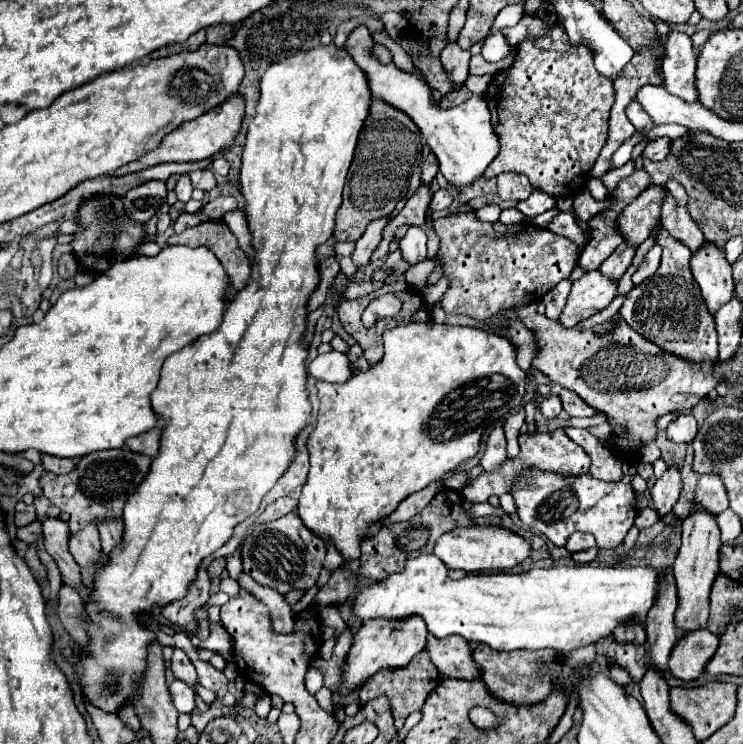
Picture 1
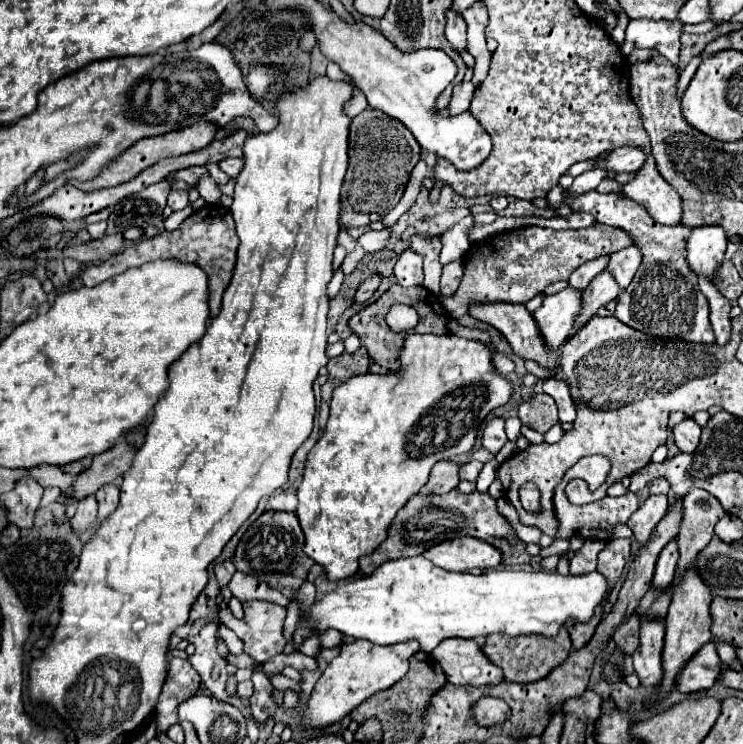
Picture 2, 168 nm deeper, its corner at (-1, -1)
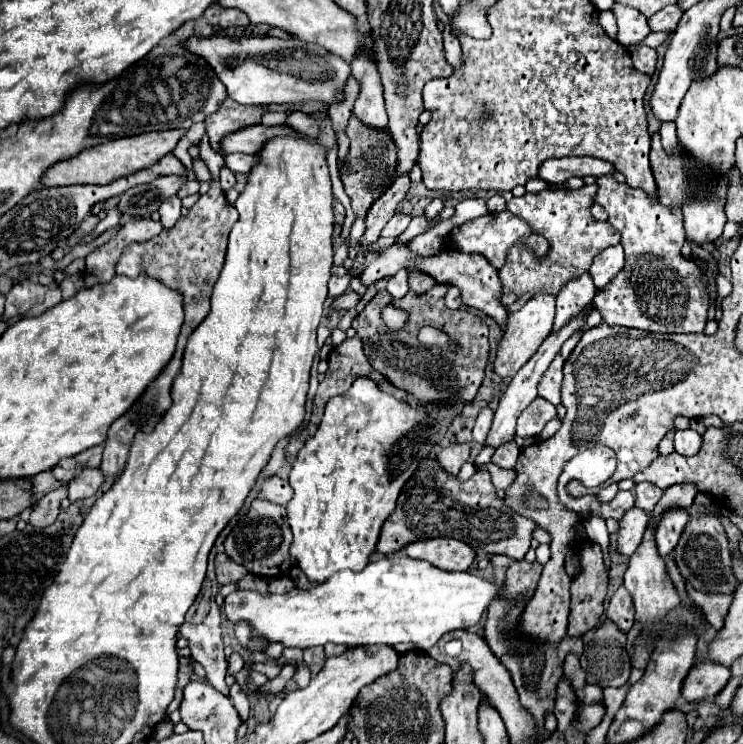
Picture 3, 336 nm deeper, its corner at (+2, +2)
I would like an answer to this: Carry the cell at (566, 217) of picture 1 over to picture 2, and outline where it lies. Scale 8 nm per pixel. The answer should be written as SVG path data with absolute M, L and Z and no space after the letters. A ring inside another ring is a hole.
M595 167L595 169L591 169L591 171L587 171L587 173L579 175L579 177L575 177L573 185L569 187L569 193L575 197L575 195L583 195L583 193L593 191L603 181L603 177L607 177L607 175L609 175L607 169Z

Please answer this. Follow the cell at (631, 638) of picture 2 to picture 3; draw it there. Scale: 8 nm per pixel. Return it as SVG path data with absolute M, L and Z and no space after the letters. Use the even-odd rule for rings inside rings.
M620 586L614 596L610 598L610 606L608 606L608 618L614 620L620 630L628 632L632 622L634 622L634 604L632 604L632 596L628 594L628 590L624 586Z

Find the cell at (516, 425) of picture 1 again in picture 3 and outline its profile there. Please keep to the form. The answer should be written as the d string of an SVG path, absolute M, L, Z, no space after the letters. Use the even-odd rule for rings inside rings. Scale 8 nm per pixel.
M536 294L518 312L508 316L506 326L502 330L502 340L498 344L496 358L492 362L492 370L498 376L512 378L532 358L532 354L538 350L538 346L544 342L544 338L548 338L548 334L552 330L552 322L554 322L554 304L556 304L554 296Z

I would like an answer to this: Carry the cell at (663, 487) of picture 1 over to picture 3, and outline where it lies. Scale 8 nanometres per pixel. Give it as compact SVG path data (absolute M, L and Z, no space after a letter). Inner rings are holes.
M630 508L624 514L624 518L620 520L620 530L616 534L616 552L618 554L622 556L634 554L634 550L642 542L646 522L648 522L648 516L638 508Z

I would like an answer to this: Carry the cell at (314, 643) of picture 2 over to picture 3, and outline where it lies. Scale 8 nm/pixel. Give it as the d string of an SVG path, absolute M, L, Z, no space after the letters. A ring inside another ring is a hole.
M316 646L303 650L303 659L308 665L312 676L315 676L323 668L325 662L324 648Z

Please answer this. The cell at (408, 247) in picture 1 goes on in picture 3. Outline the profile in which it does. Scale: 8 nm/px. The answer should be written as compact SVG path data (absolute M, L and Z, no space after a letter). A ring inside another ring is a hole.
M400 270L398 274L390 276L386 290L388 290L388 294L392 296L392 300L404 298L406 292L408 292L408 270Z

